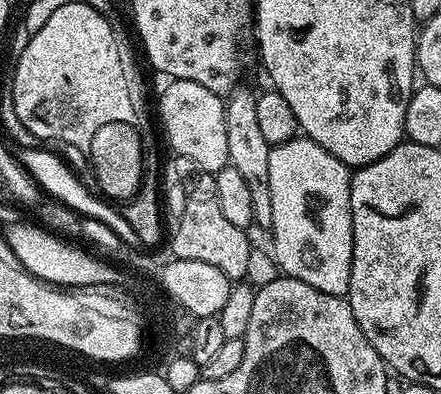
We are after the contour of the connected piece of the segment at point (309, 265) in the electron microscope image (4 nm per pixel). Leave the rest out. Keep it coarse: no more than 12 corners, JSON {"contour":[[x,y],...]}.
{"contour":[[306,138],[269,154],[278,271],[346,297],[352,169]]}

